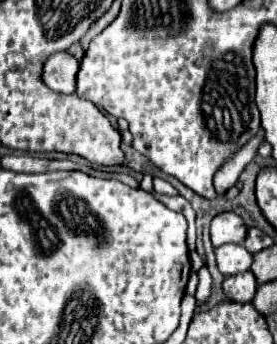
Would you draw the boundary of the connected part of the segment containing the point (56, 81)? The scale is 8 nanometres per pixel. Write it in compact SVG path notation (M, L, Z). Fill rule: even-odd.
M55 53L43 65L43 81L57 93L75 93L80 62L71 62L69 53Z

